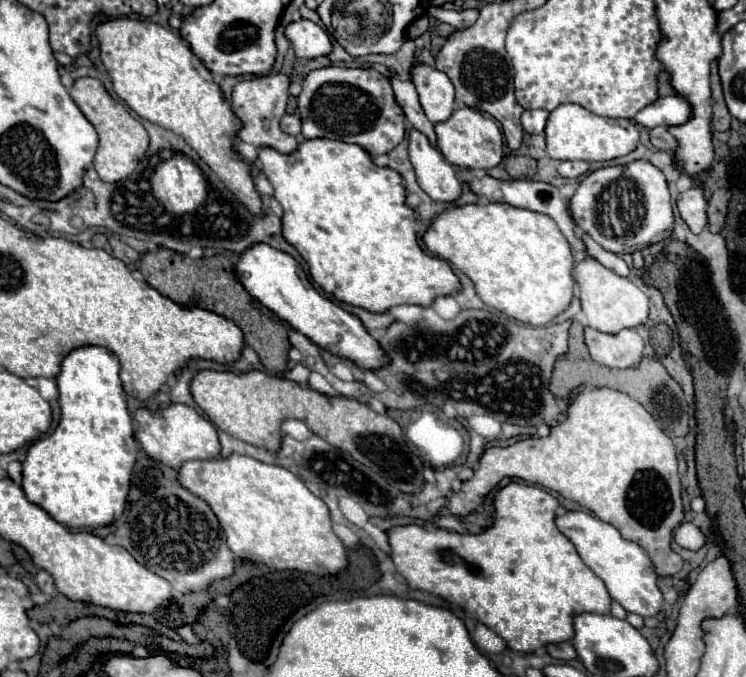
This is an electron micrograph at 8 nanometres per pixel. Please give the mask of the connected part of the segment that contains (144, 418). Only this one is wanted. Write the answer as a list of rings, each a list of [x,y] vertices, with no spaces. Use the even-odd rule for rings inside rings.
[[[174,403],[166,409],[164,417],[154,417],[146,409],[138,409],[136,415],[136,437],[142,445],[142,449],[156,461],[162,461],[164,465],[172,469],[180,469],[182,463],[192,459],[216,459],[220,457],[220,441],[216,435],[216,427],[202,415],[198,415],[192,407]]]

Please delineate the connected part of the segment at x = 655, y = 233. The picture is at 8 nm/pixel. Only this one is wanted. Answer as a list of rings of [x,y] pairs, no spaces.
[[[634,161],[626,167],[602,167],[590,173],[580,181],[570,199],[570,213],[580,229],[612,253],[634,253],[648,247],[674,225],[664,173],[650,161]]]

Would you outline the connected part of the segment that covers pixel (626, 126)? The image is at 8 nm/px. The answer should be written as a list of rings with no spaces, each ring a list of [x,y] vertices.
[[[574,103],[560,105],[550,113],[546,121],[544,137],[546,137],[546,153],[552,159],[558,159],[558,161],[582,159],[582,161],[600,161],[600,163],[628,155],[638,147],[638,141],[640,141],[638,127],[632,121],[598,117]]]

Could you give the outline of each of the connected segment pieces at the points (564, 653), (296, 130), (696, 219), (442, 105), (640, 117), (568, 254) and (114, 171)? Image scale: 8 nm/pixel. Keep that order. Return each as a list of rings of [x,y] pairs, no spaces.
[[[570,641],[566,643],[558,643],[558,645],[548,645],[548,653],[554,657],[554,659],[562,659],[562,661],[570,661],[570,659],[576,659],[576,649]]]
[[[284,115],[280,121],[280,129],[288,135],[300,135],[300,115]]]
[[[692,187],[684,193],[678,195],[678,211],[682,215],[682,219],[686,221],[686,225],[692,229],[692,233],[700,233],[706,223],[708,223],[708,215],[706,215],[706,197],[704,197],[704,187]]]
[[[416,65],[412,69],[412,83],[416,85],[426,117],[432,123],[448,121],[454,111],[454,89],[448,75],[428,65]]]
[[[680,95],[660,97],[652,105],[638,111],[634,117],[634,121],[648,131],[658,125],[662,125],[662,127],[684,125],[684,123],[688,123],[688,119],[692,119],[692,105],[686,99],[682,99]]]
[[[506,203],[450,207],[434,219],[432,227],[424,233],[424,243],[434,255],[446,259],[462,273],[466,273],[472,279],[478,297],[488,307],[506,313],[516,321],[534,327],[548,325],[554,317],[566,311],[570,301],[574,299],[576,281],[572,269],[576,265],[576,257],[570,243],[548,215],[528,209],[518,209]]]
[[[92,77],[78,79],[74,83],[74,87],[70,89],[70,97],[74,99],[74,103],[80,107],[80,111],[86,115],[86,119],[98,131],[100,145],[98,145],[98,151],[94,157],[94,169],[98,171],[100,179],[106,183],[116,183],[116,181],[122,181],[128,175],[132,175],[138,167],[138,157],[140,159],[144,157],[148,143],[150,143],[148,133],[142,127],[142,123],[136,121],[124,105],[114,101],[98,79],[92,79]]]

